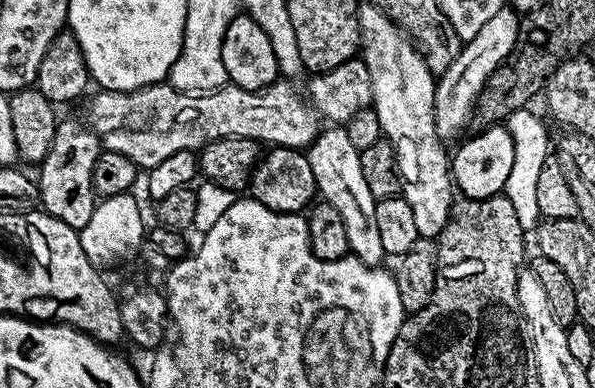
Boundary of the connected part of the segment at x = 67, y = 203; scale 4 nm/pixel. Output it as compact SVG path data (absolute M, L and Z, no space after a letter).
M59 120L55 124L54 138L48 147L48 155L37 170L39 173L36 173L36 180L38 200L44 212L49 217L60 219L60 223L68 223L68 227L80 231L88 227L88 219L92 219L96 204L92 171L100 152L100 142L89 125L78 121Z

